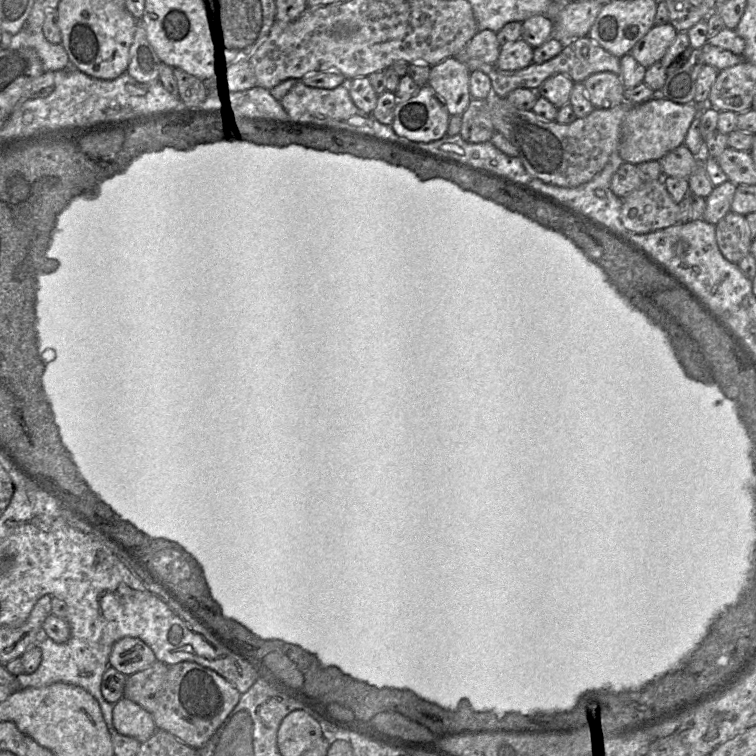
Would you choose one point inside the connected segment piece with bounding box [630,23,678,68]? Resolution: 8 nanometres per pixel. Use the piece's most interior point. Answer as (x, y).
(650, 49)

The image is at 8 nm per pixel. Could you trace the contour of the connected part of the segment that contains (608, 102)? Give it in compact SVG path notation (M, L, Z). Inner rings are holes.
M598 72L583 81L588 99L595 108L613 108L625 101L622 79L611 72Z

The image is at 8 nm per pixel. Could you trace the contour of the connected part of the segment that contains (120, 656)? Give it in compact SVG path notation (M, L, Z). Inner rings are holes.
M123 637L113 645L109 665L125 676L144 670L156 661L151 648L141 639Z

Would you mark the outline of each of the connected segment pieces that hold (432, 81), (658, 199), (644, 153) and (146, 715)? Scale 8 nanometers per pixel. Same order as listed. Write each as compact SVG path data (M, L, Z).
M455 57L431 66L428 85L442 99L449 113L462 115L471 101L469 69Z
M663 179L644 182L642 186L622 198L621 222L627 230L637 234L645 234L673 226L678 222L678 204L672 199Z
M656 95L643 103L633 105L621 124L619 154L624 162L638 165L660 160L667 153L684 143L688 129L699 109L697 103L675 103Z
M125 697L113 704L112 723L118 733L135 738L140 743L147 741L157 730L152 714Z

